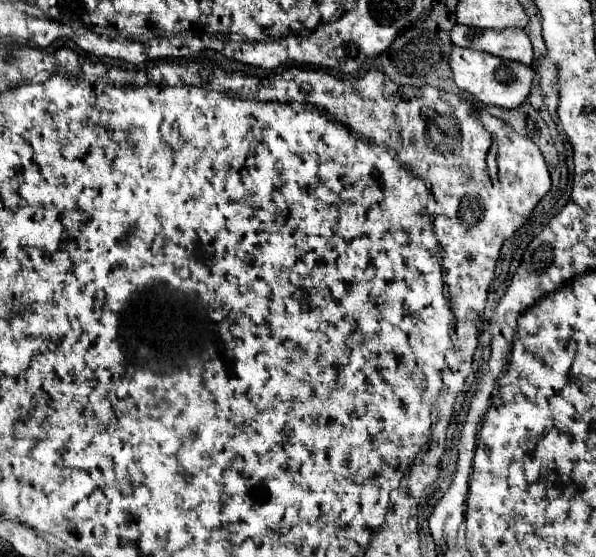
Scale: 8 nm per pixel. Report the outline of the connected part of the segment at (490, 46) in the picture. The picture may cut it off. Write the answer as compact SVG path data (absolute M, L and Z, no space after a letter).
M456 24L450 32L454 46L482 50L506 60L516 60L526 66L532 64L532 44L522 28L480 30Z

